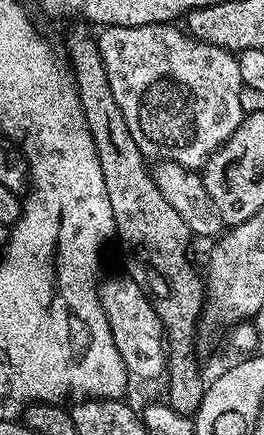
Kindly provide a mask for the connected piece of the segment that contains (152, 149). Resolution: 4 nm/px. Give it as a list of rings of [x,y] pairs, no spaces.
[[[168,23],[145,24],[138,27],[106,26],[97,35],[97,44],[99,53],[103,57],[103,65],[107,69],[107,81],[111,81],[111,93],[115,93],[115,101],[123,113],[123,121],[127,121],[127,129],[131,129],[131,137],[135,137],[135,145],[139,145],[139,149],[145,156],[153,158],[154,155],[154,160],[178,163],[190,169],[201,169],[204,168],[208,159],[220,147],[223,147],[225,142],[239,129],[242,119],[246,116],[243,106],[240,105],[240,91],[243,84],[239,73],[239,61],[234,52],[224,51],[221,47],[199,41],[182,28],[181,32],[177,27],[179,26]]]

